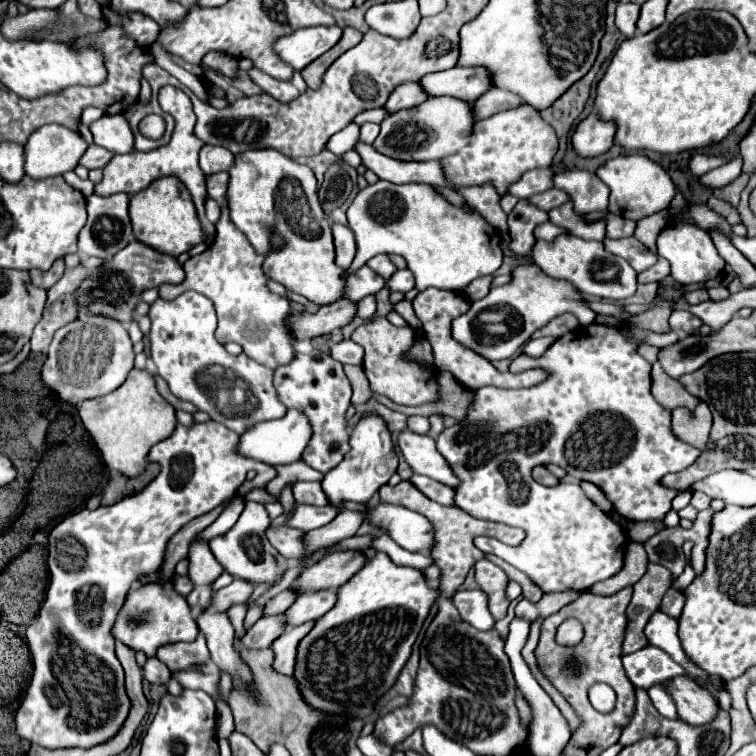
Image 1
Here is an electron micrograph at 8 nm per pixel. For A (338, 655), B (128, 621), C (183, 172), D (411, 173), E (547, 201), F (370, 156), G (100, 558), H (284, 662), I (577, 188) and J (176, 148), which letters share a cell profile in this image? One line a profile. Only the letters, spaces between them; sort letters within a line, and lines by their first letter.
A
B
C J
D F
E
G
H
I

